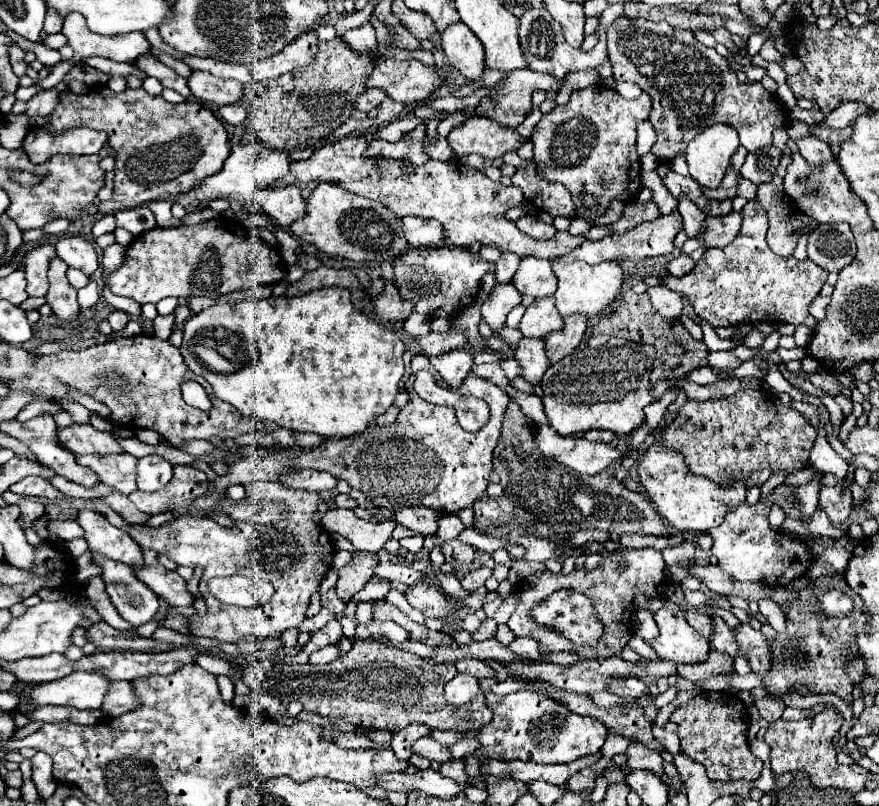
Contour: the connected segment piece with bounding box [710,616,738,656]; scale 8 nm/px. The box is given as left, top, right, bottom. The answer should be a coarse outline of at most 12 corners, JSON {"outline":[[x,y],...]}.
{"outline":[[714,618],[714,650],[738,654],[736,638],[722,618]]}

